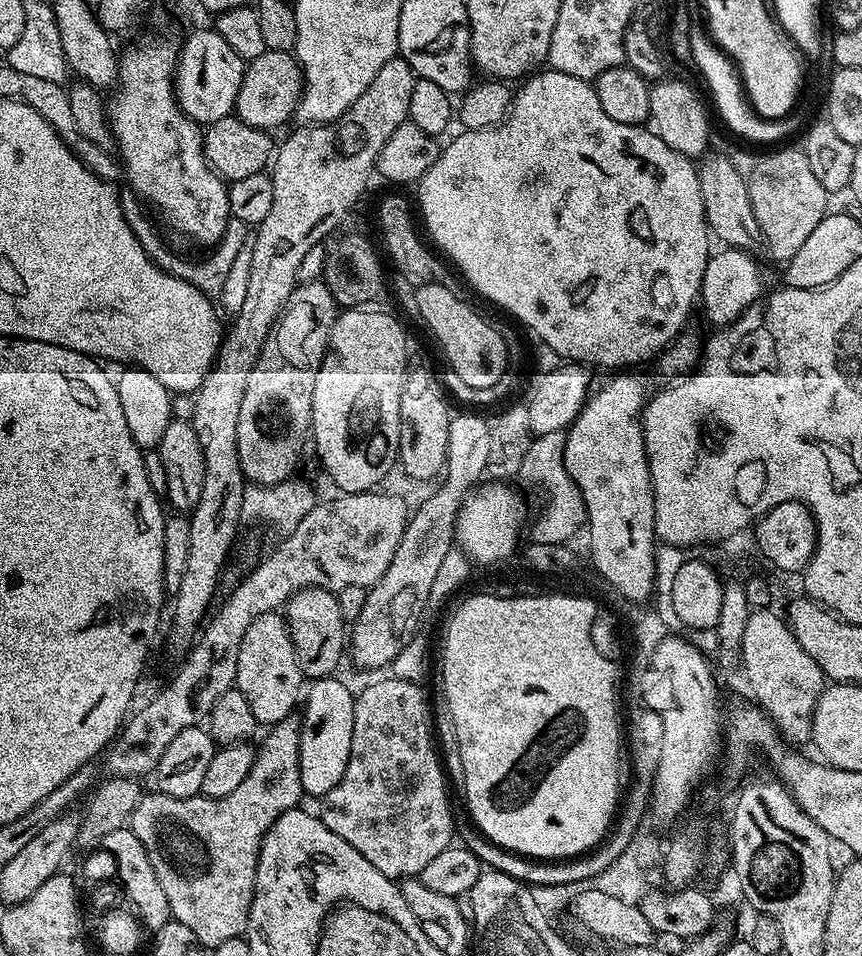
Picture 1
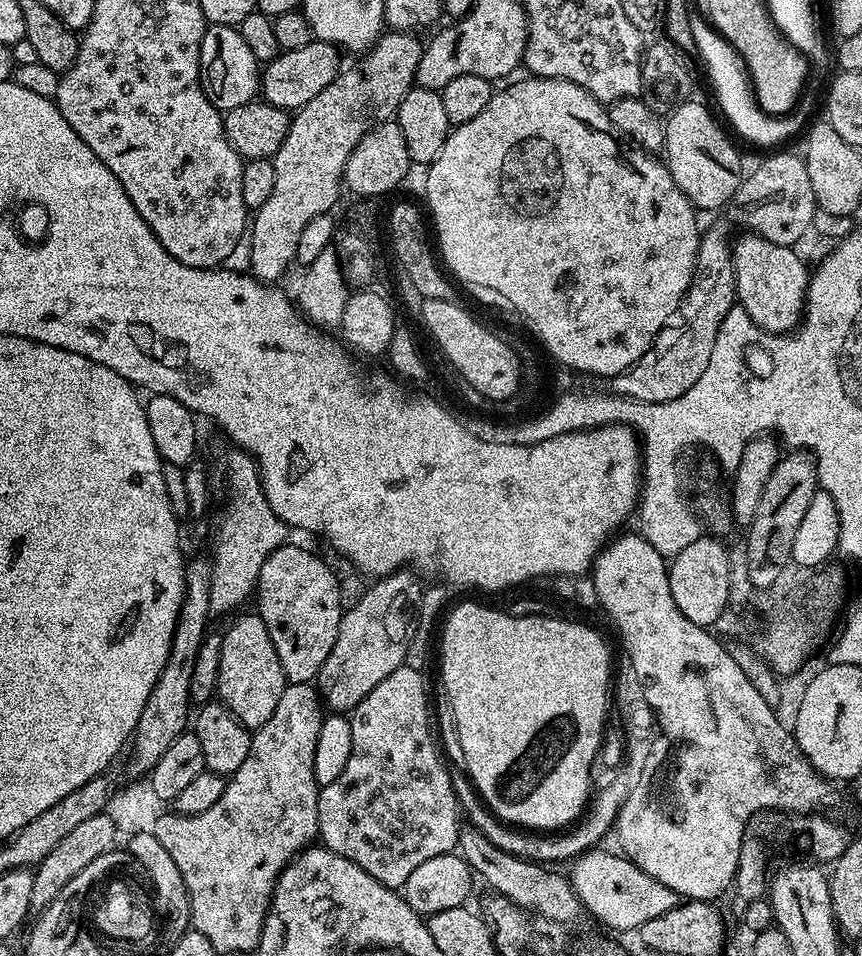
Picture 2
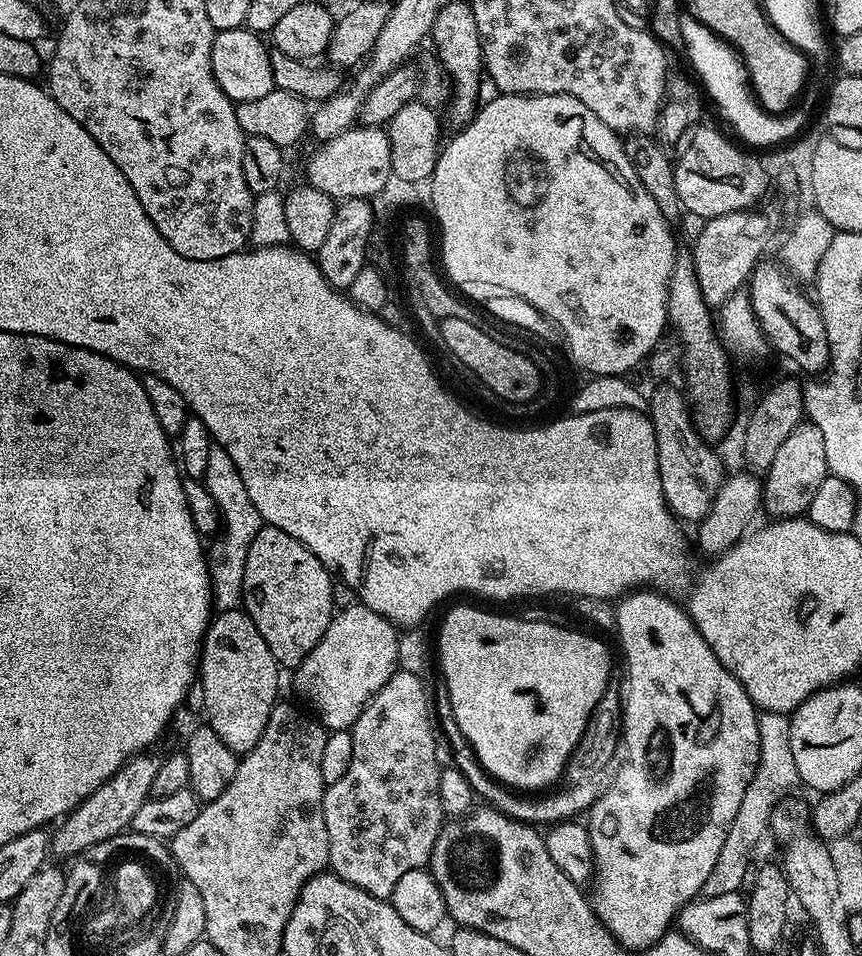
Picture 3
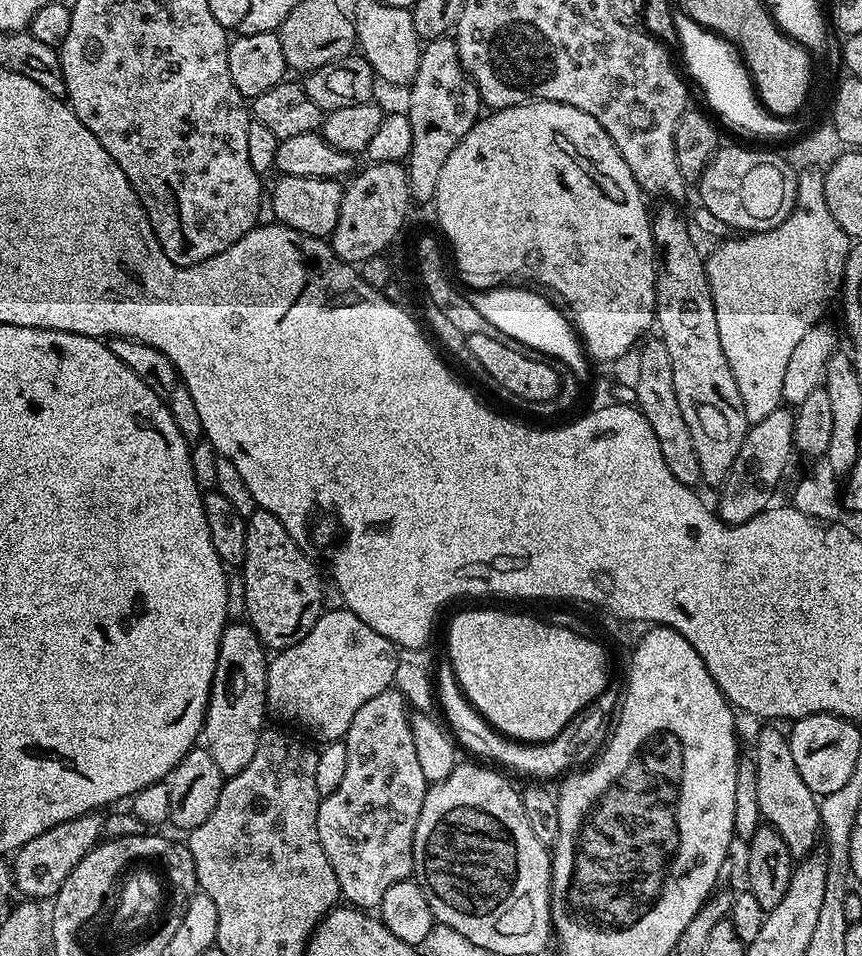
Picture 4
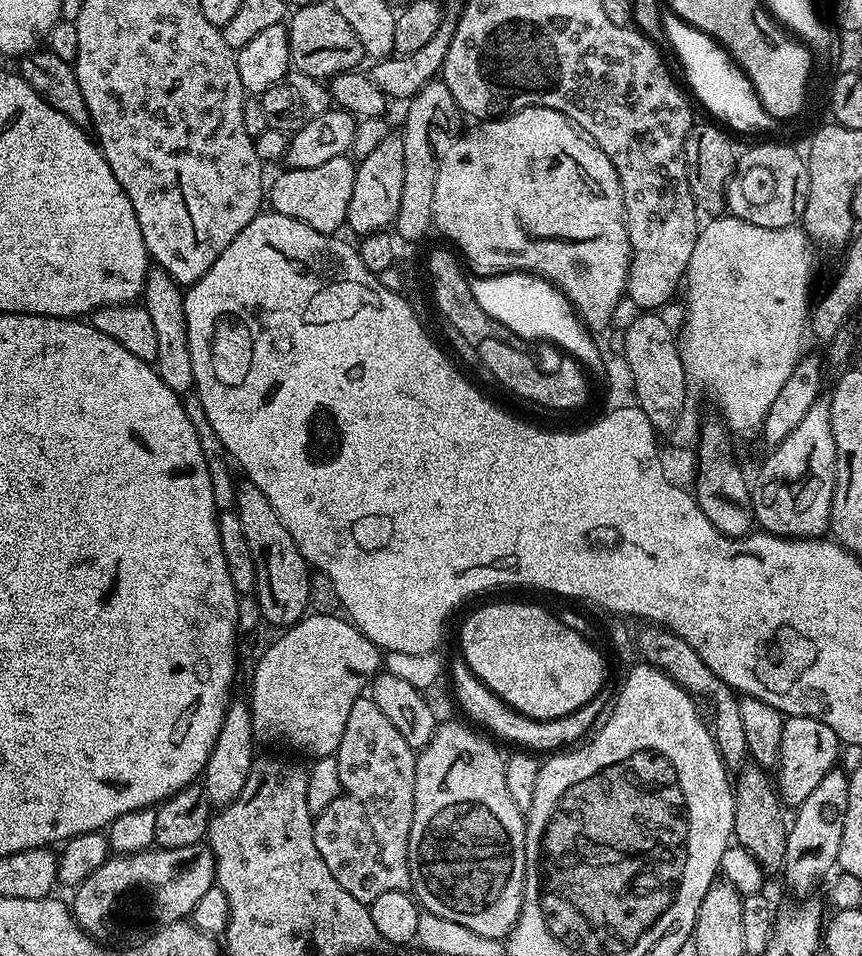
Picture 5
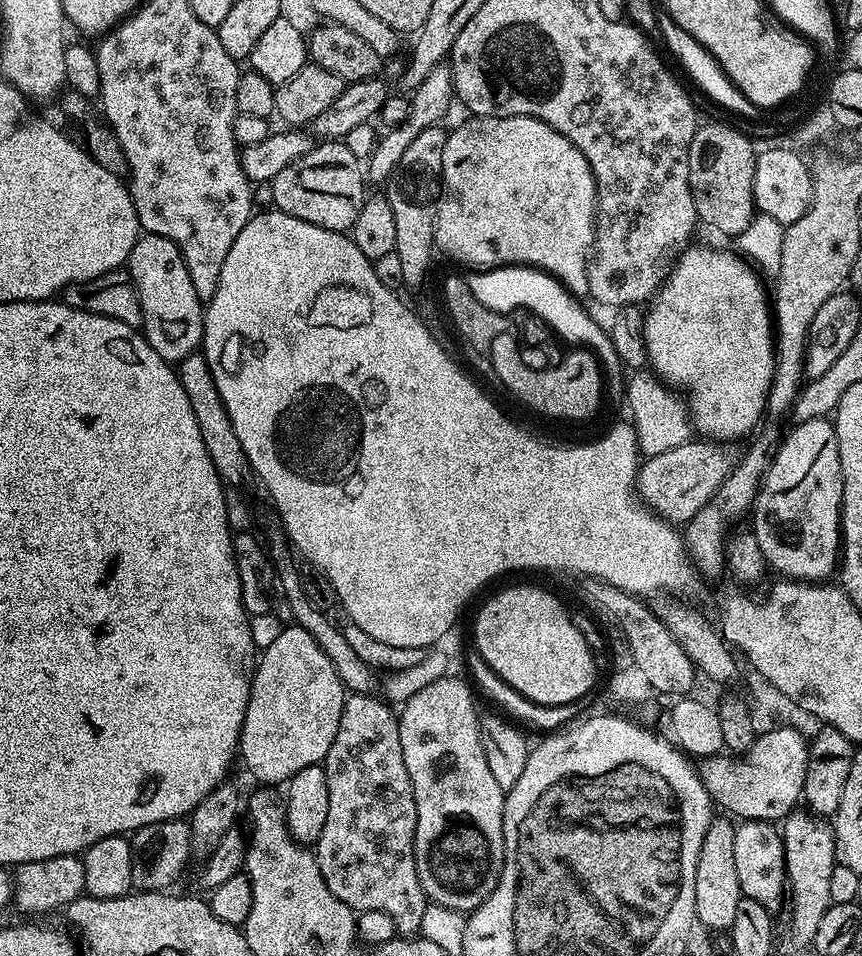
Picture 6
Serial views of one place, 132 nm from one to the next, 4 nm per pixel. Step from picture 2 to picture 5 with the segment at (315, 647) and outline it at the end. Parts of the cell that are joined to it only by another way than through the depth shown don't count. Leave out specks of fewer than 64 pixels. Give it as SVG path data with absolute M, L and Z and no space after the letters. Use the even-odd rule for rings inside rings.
M241 482L236 488L234 510L238 514L238 522L242 522L242 531L246 534L250 554L254 554L254 599L260 607L263 623L277 624L277 629L280 630L290 628L299 620L303 620L309 611L310 565L298 550L294 538L290 538L290 530L282 526L274 506L270 506L270 498L266 498L266 494L258 490L258 486Z

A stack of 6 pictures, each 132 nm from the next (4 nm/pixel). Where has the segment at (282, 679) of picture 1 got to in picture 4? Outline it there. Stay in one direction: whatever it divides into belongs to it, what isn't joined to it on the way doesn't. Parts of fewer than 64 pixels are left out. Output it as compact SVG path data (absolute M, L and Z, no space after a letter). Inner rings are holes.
M229 623L218 646L218 662L202 729L203 747L208 749L226 778L236 776L250 766L250 758L254 758L254 750L258 750L258 742L265 731L264 715L270 712L268 661L265 646L251 624Z

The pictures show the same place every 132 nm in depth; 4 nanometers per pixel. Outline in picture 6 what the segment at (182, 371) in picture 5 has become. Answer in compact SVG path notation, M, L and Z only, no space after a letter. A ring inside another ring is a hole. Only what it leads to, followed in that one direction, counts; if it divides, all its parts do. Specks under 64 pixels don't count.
M141 235L128 256L126 270L132 275L138 302L142 306L142 335L150 342L150 346L154 346L160 357L169 362L179 362L193 355L201 347L204 338L205 305L198 298L198 290L194 290L194 282L190 282L190 272L186 270L186 262L174 242L161 236Z

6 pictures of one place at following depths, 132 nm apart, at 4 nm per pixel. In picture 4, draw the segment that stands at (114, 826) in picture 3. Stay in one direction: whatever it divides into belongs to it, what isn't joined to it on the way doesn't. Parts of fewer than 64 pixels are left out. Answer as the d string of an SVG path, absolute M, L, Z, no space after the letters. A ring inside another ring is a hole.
M88 812L85 816L74 818L70 822L62 822L58 826L54 826L50 830L46 830L46 834L38 834L38 838L30 838L30 842L26 842L24 848L19 848L11 861L12 879L14 888L17 893L21 892L24 898L40 898L36 896L48 896L54 898L58 894L58 890L62 890L62 882L66 882L66 878L70 878L70 870L74 870L74 866L78 866L78 862L82 862L82 858L86 858L86 854L100 843L104 836L104 816L100 812Z

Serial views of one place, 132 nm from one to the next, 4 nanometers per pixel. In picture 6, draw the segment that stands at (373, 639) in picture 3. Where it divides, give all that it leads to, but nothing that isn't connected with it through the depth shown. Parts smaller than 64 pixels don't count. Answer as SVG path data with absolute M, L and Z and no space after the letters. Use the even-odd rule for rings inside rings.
M284 626L274 642L271 642L270 646L266 646L259 657L256 673L252 675L252 689L246 706L246 718L242 722L242 730L240 731L238 756L241 761L244 759L244 768L257 780L255 783L260 786L280 786L287 782L291 776L298 774L298 770L306 770L306 766L314 766L323 762L330 746L334 746L334 734L338 734L338 722L342 722L342 706L345 699L344 683L338 678L330 658L326 658L322 646L318 646L318 642L314 642L314 638L310 638L310 634L306 634L306 630L295 626Z

